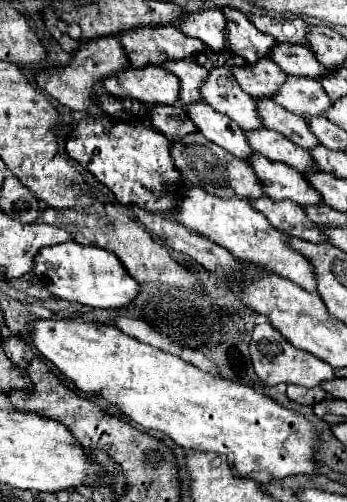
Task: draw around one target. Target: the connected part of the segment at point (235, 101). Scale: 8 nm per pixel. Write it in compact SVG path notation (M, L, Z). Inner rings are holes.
M226 67L210 71L206 83L202 85L202 97L218 113L234 119L244 133L252 133L264 127L256 101L240 89L236 77Z

